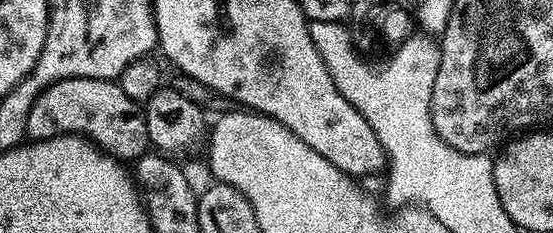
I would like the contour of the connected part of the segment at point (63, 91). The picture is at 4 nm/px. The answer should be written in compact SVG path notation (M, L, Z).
M74 77L73 79L61 79L47 88L33 103L33 111L29 111L27 136L31 141L47 141L51 137L58 137L64 133L85 135L88 141L92 141L103 152L110 153L112 157L123 163L131 163L142 157L151 145L140 102L125 95L118 80L106 81L105 79Z

